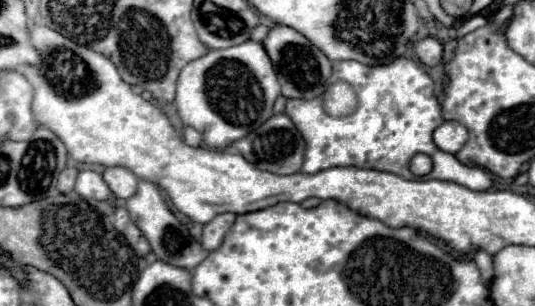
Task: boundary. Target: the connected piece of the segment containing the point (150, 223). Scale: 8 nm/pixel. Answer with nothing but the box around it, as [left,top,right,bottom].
[127,180,207,270]

